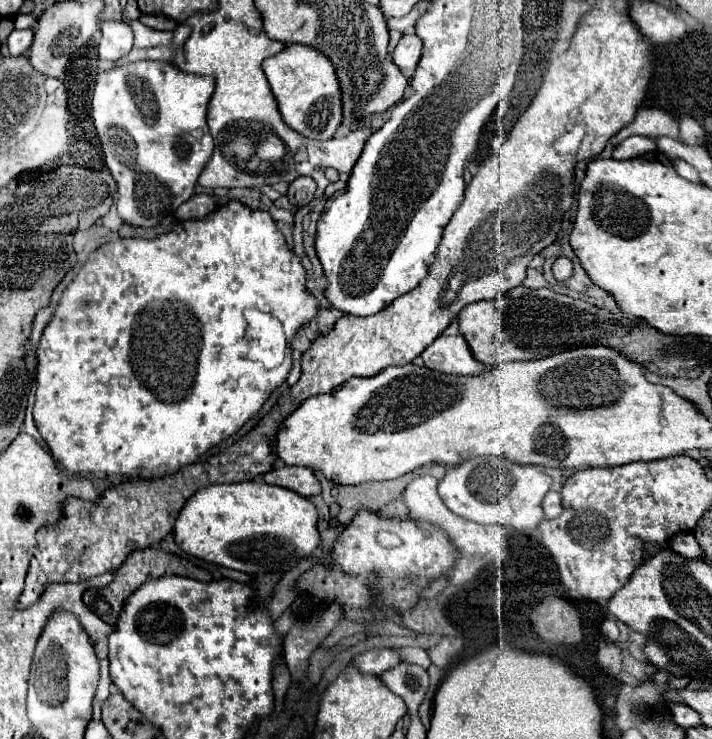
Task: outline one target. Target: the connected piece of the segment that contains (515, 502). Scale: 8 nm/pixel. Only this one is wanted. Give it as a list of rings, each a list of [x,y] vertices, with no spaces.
[[[477,456],[475,460],[451,466],[437,488],[445,506],[465,520],[533,530],[543,520],[541,502],[551,488],[551,478],[533,464],[515,464],[499,456]]]

